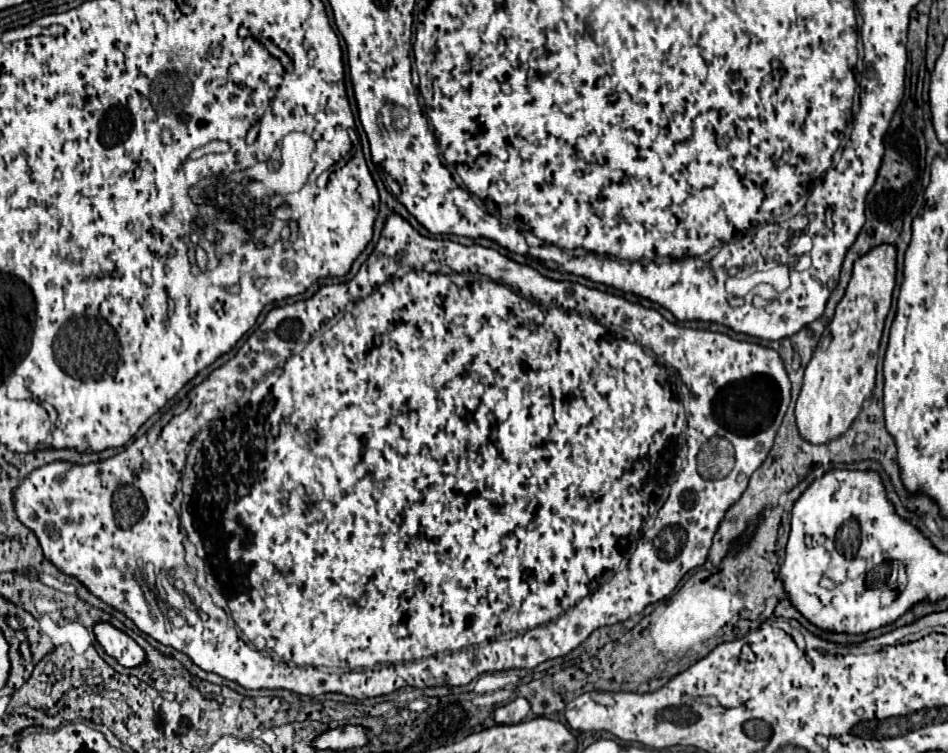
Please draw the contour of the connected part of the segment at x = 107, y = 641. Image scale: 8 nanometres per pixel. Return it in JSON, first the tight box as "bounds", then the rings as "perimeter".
{"bounds":[94,622,146,668],"perimeter":[[[100,622],[94,626],[94,634],[96,634],[98,642],[104,646],[106,654],[110,654],[114,660],[118,660],[120,666],[138,668],[146,662],[144,650],[130,636],[116,630],[114,626]]]}

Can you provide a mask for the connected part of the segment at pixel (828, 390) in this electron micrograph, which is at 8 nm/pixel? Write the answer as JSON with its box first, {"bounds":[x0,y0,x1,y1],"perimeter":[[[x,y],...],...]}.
{"bounds":[796,244,894,444],"perimeter":[[[882,244],[854,262],[846,296],[840,300],[836,314],[804,372],[802,392],[796,402],[796,426],[806,442],[824,444],[840,438],[860,414],[864,400],[872,396],[876,376],[876,358],[872,354],[880,344],[884,320],[892,304],[894,284],[894,246]]]}

